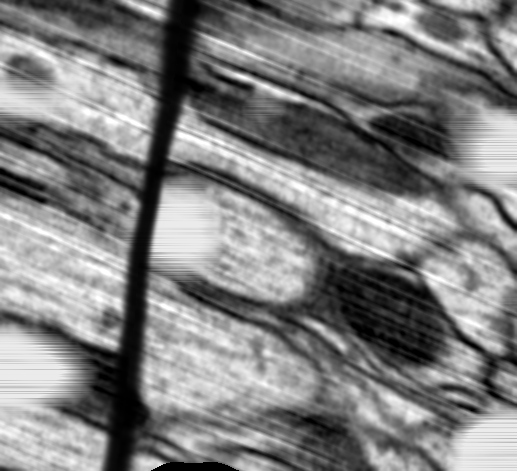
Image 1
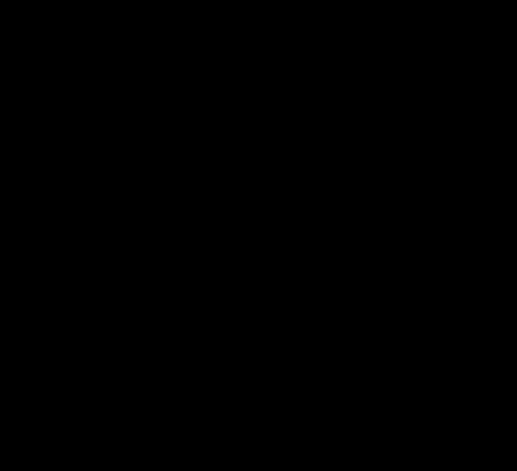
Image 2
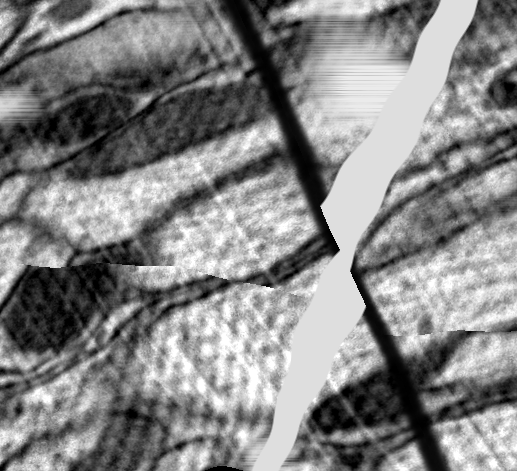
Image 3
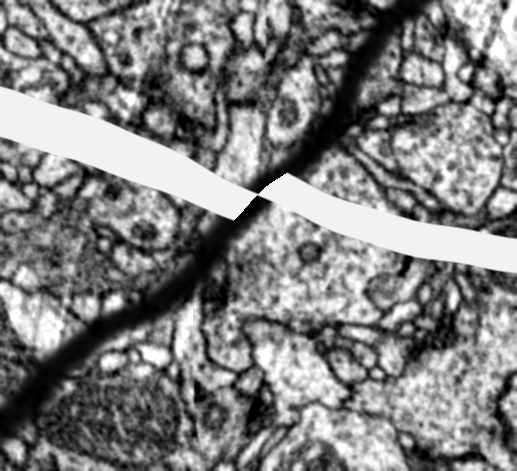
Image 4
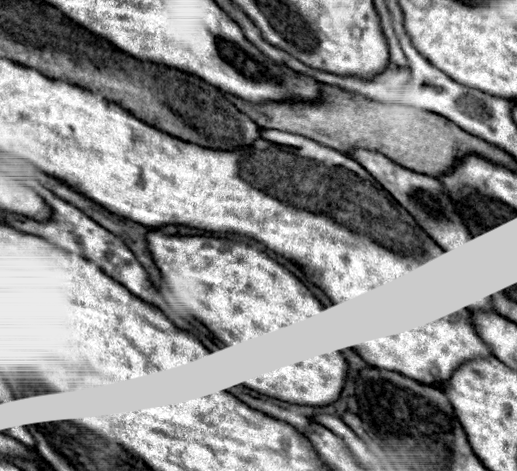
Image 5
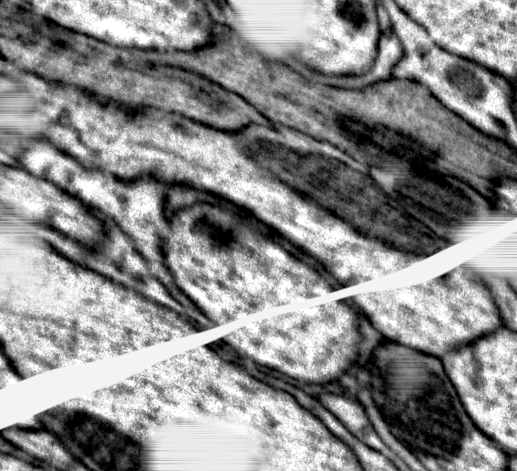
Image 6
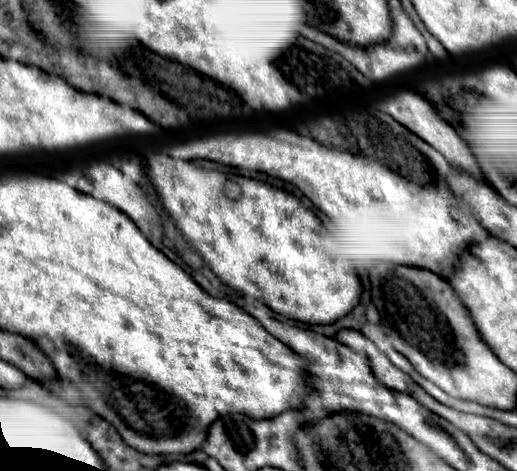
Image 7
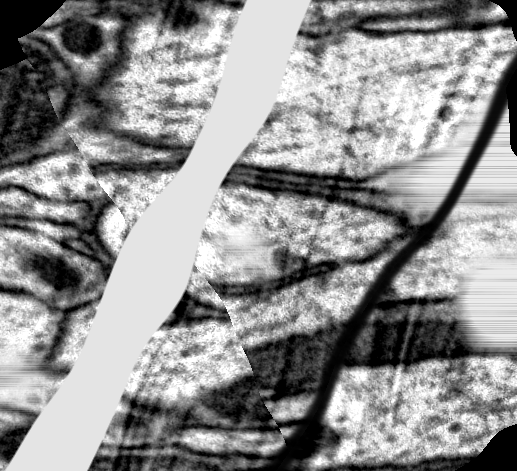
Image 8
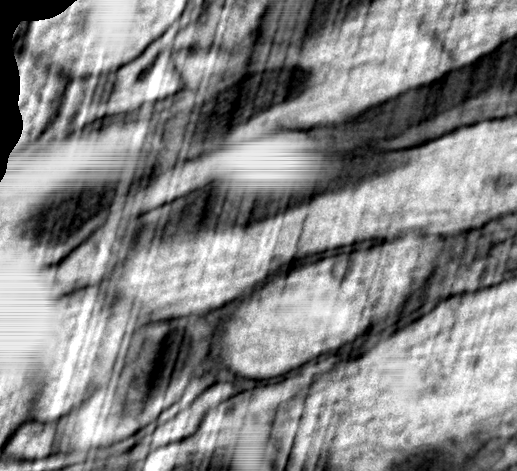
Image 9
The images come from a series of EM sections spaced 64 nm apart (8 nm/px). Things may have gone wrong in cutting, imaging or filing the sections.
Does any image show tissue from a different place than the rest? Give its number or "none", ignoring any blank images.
4

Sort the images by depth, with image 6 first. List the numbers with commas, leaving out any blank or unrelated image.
6, 3, 1, 5, 7, 9, 8

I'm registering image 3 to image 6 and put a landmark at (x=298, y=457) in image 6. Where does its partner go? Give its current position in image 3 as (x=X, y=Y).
(x=166, y=368)

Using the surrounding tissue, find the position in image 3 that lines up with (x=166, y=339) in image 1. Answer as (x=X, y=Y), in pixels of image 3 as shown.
(x=267, y=324)

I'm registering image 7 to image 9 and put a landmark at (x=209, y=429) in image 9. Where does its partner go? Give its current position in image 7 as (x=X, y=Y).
(x=358, y=377)

